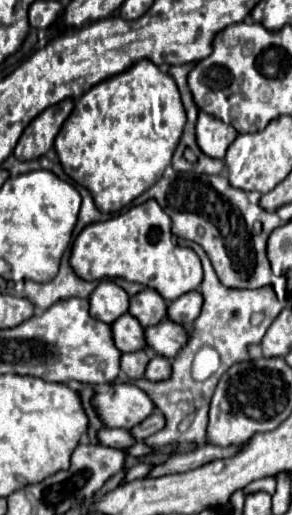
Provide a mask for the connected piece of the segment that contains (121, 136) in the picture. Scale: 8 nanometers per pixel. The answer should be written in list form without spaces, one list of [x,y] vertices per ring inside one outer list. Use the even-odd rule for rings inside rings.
[[[141,60],[123,74],[99,82],[77,100],[55,138],[55,150],[65,174],[91,192],[101,212],[111,214],[131,204],[163,176],[185,120],[175,80],[153,62]]]

